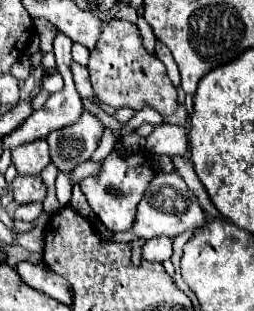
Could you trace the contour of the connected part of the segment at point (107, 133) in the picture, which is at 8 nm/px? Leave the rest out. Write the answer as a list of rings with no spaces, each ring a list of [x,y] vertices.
[[[105,128],[99,147],[92,155],[91,160],[101,161],[106,158],[108,154],[113,150],[116,141],[117,139],[115,139],[113,131],[111,129]]]

